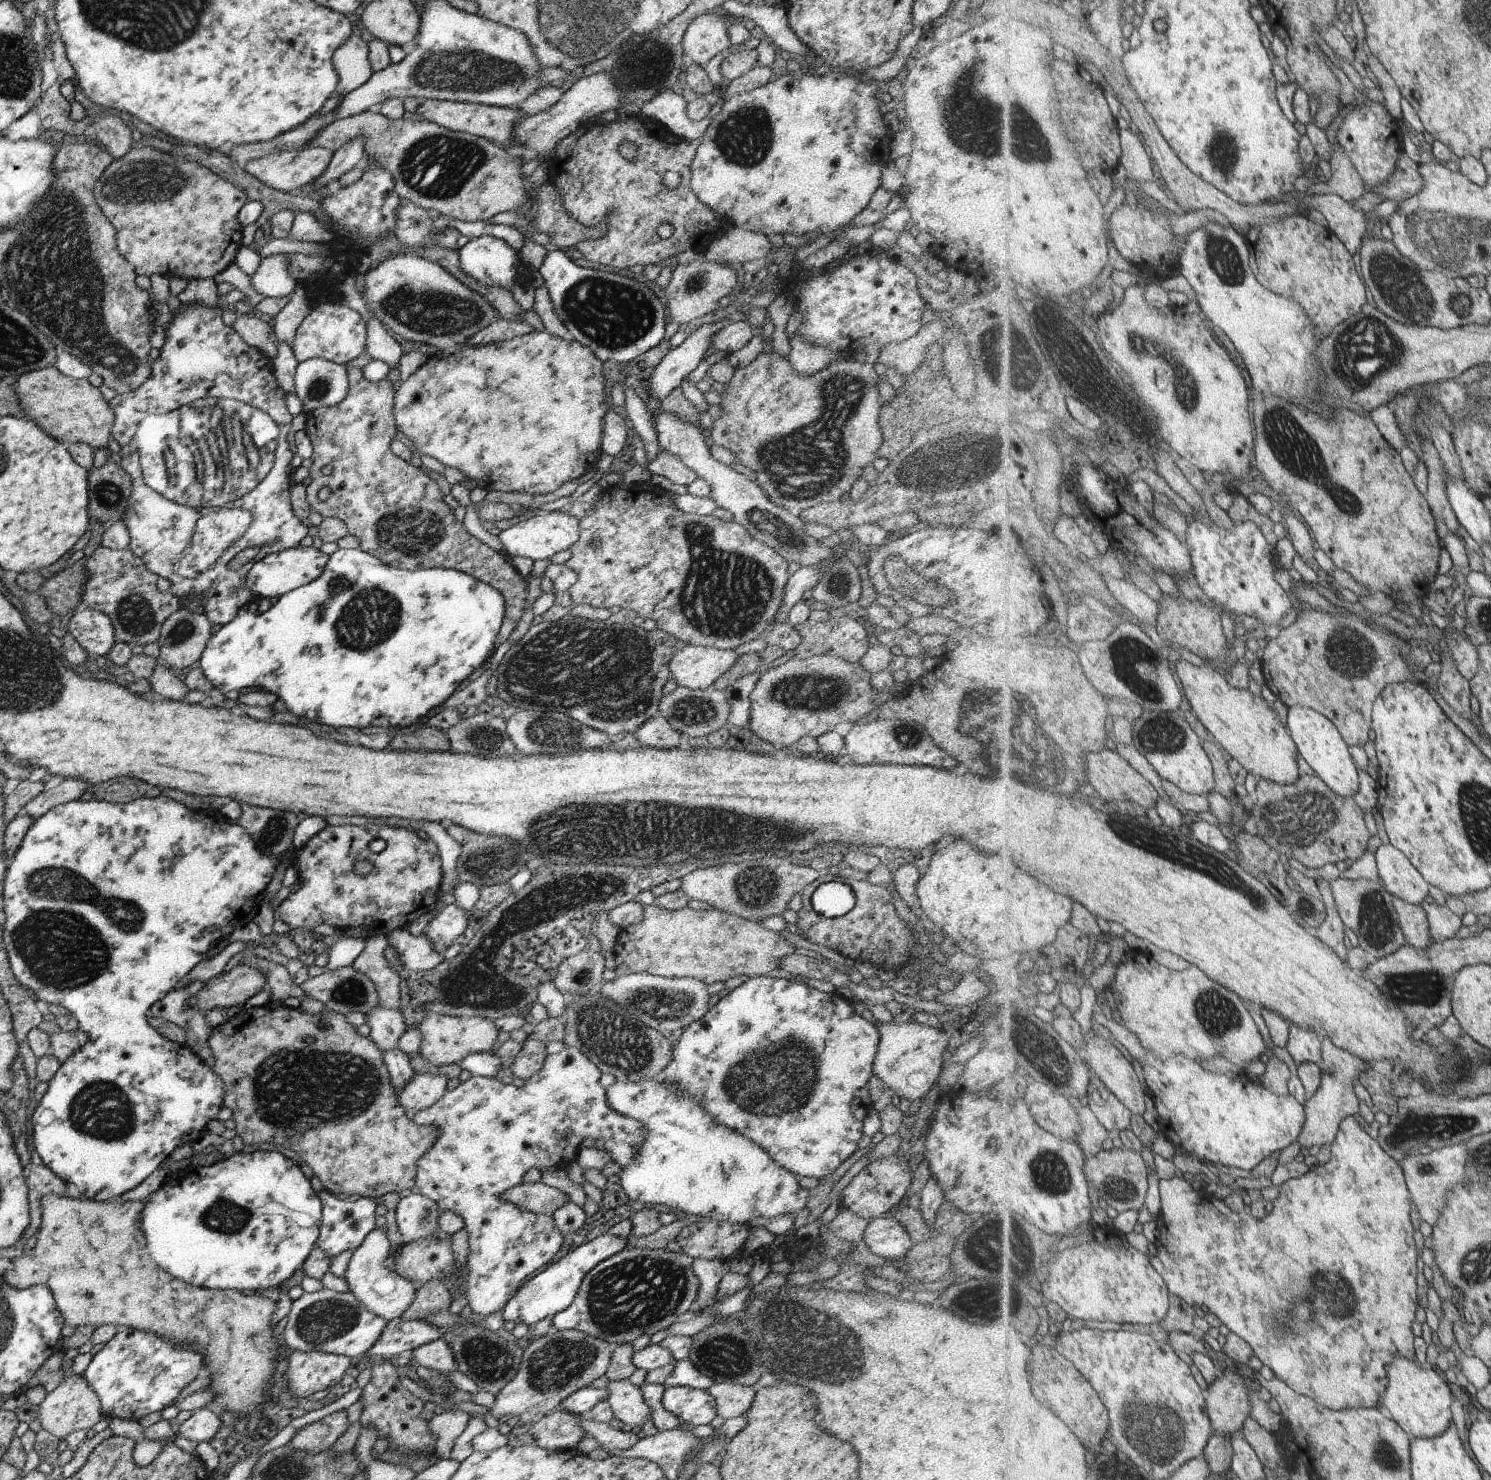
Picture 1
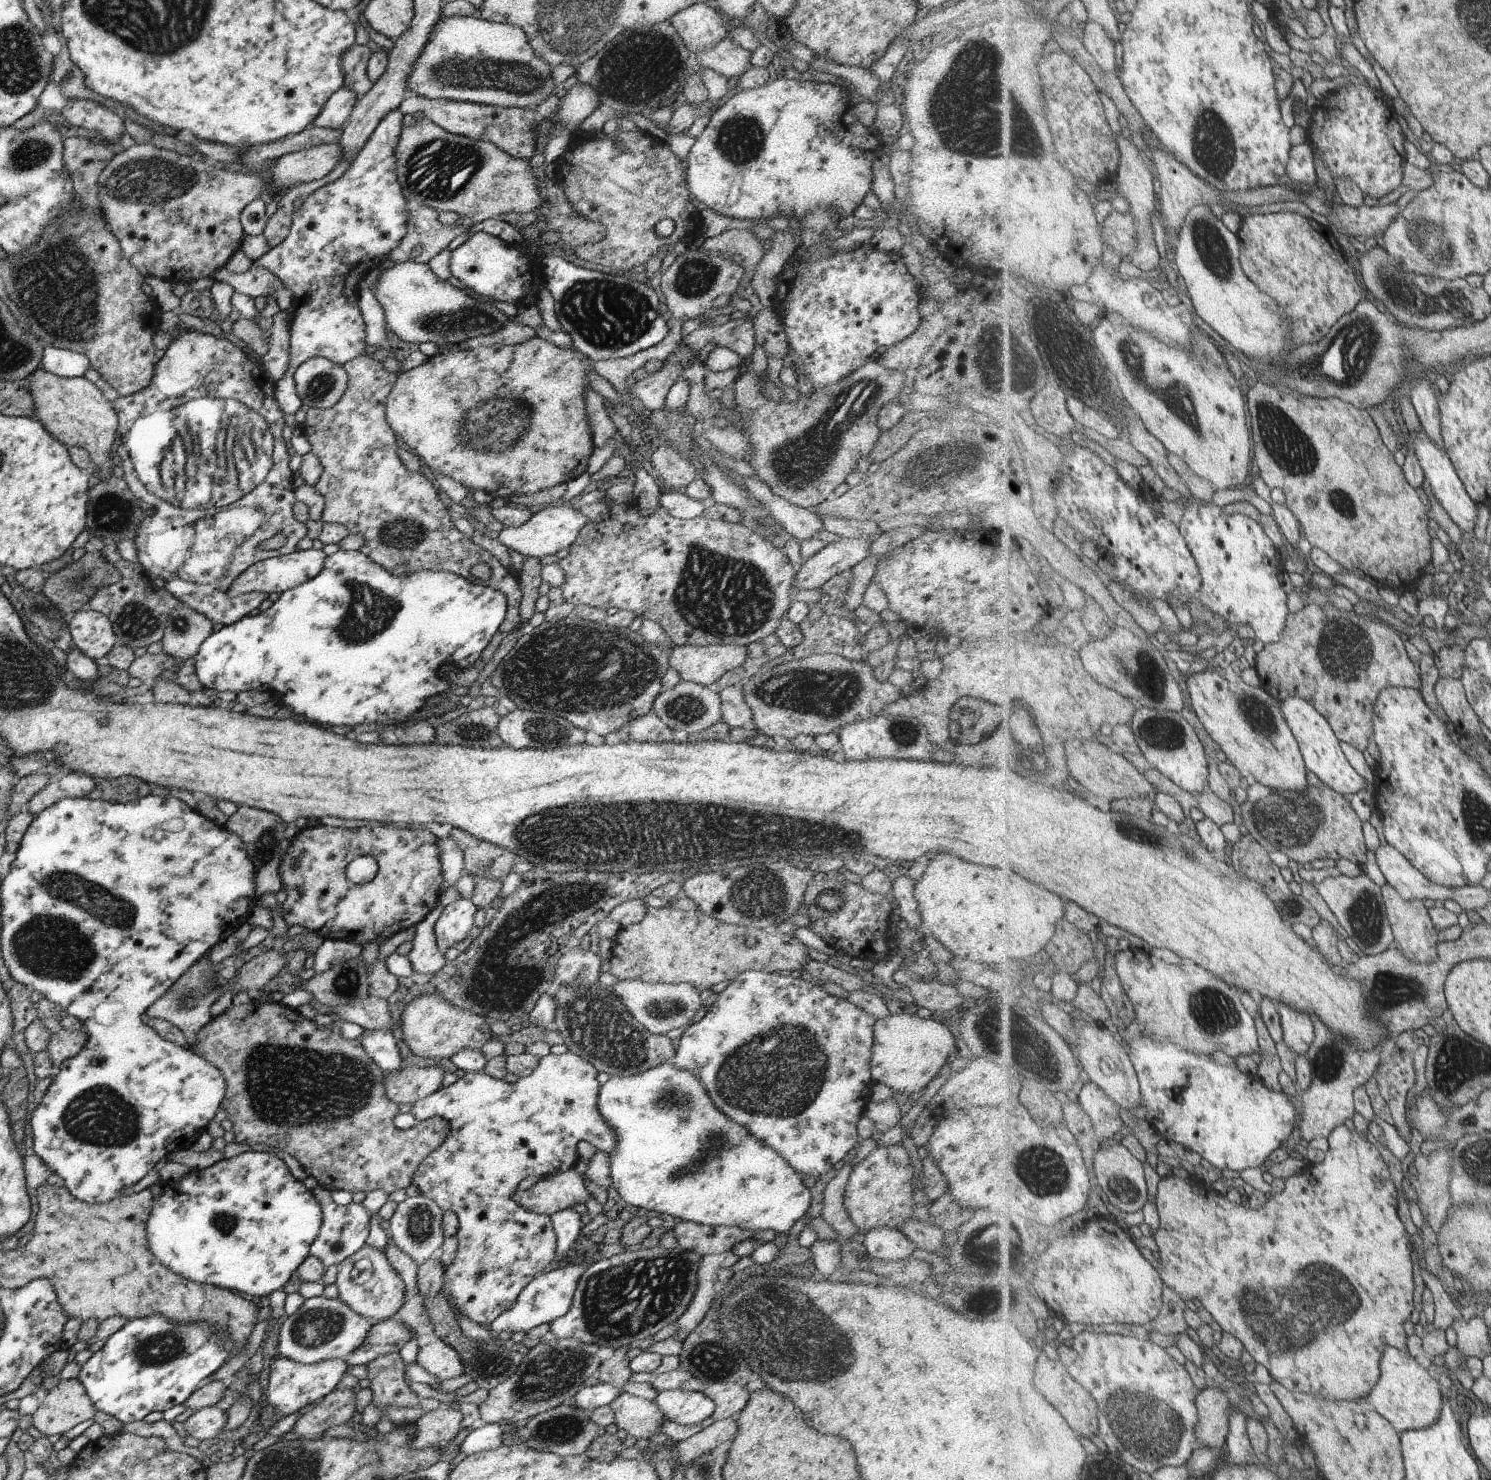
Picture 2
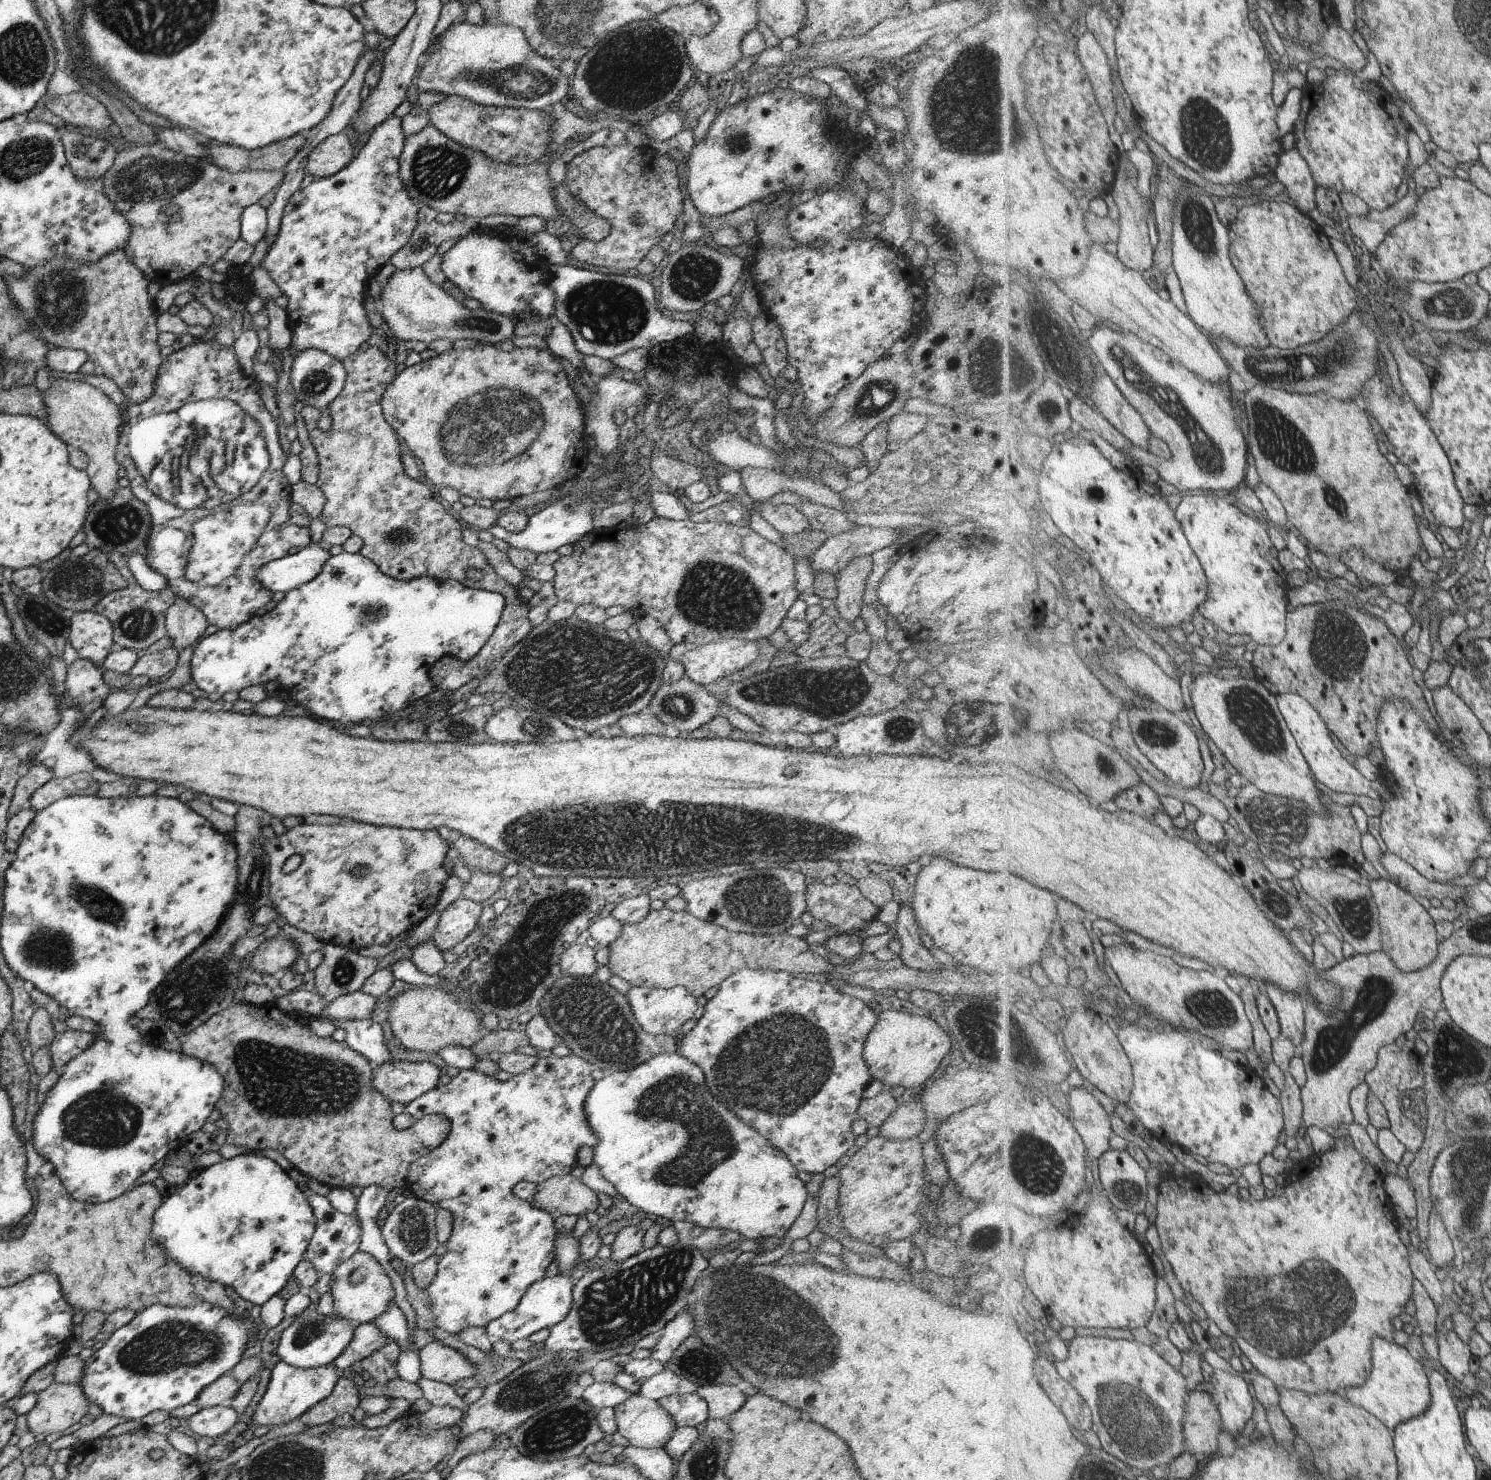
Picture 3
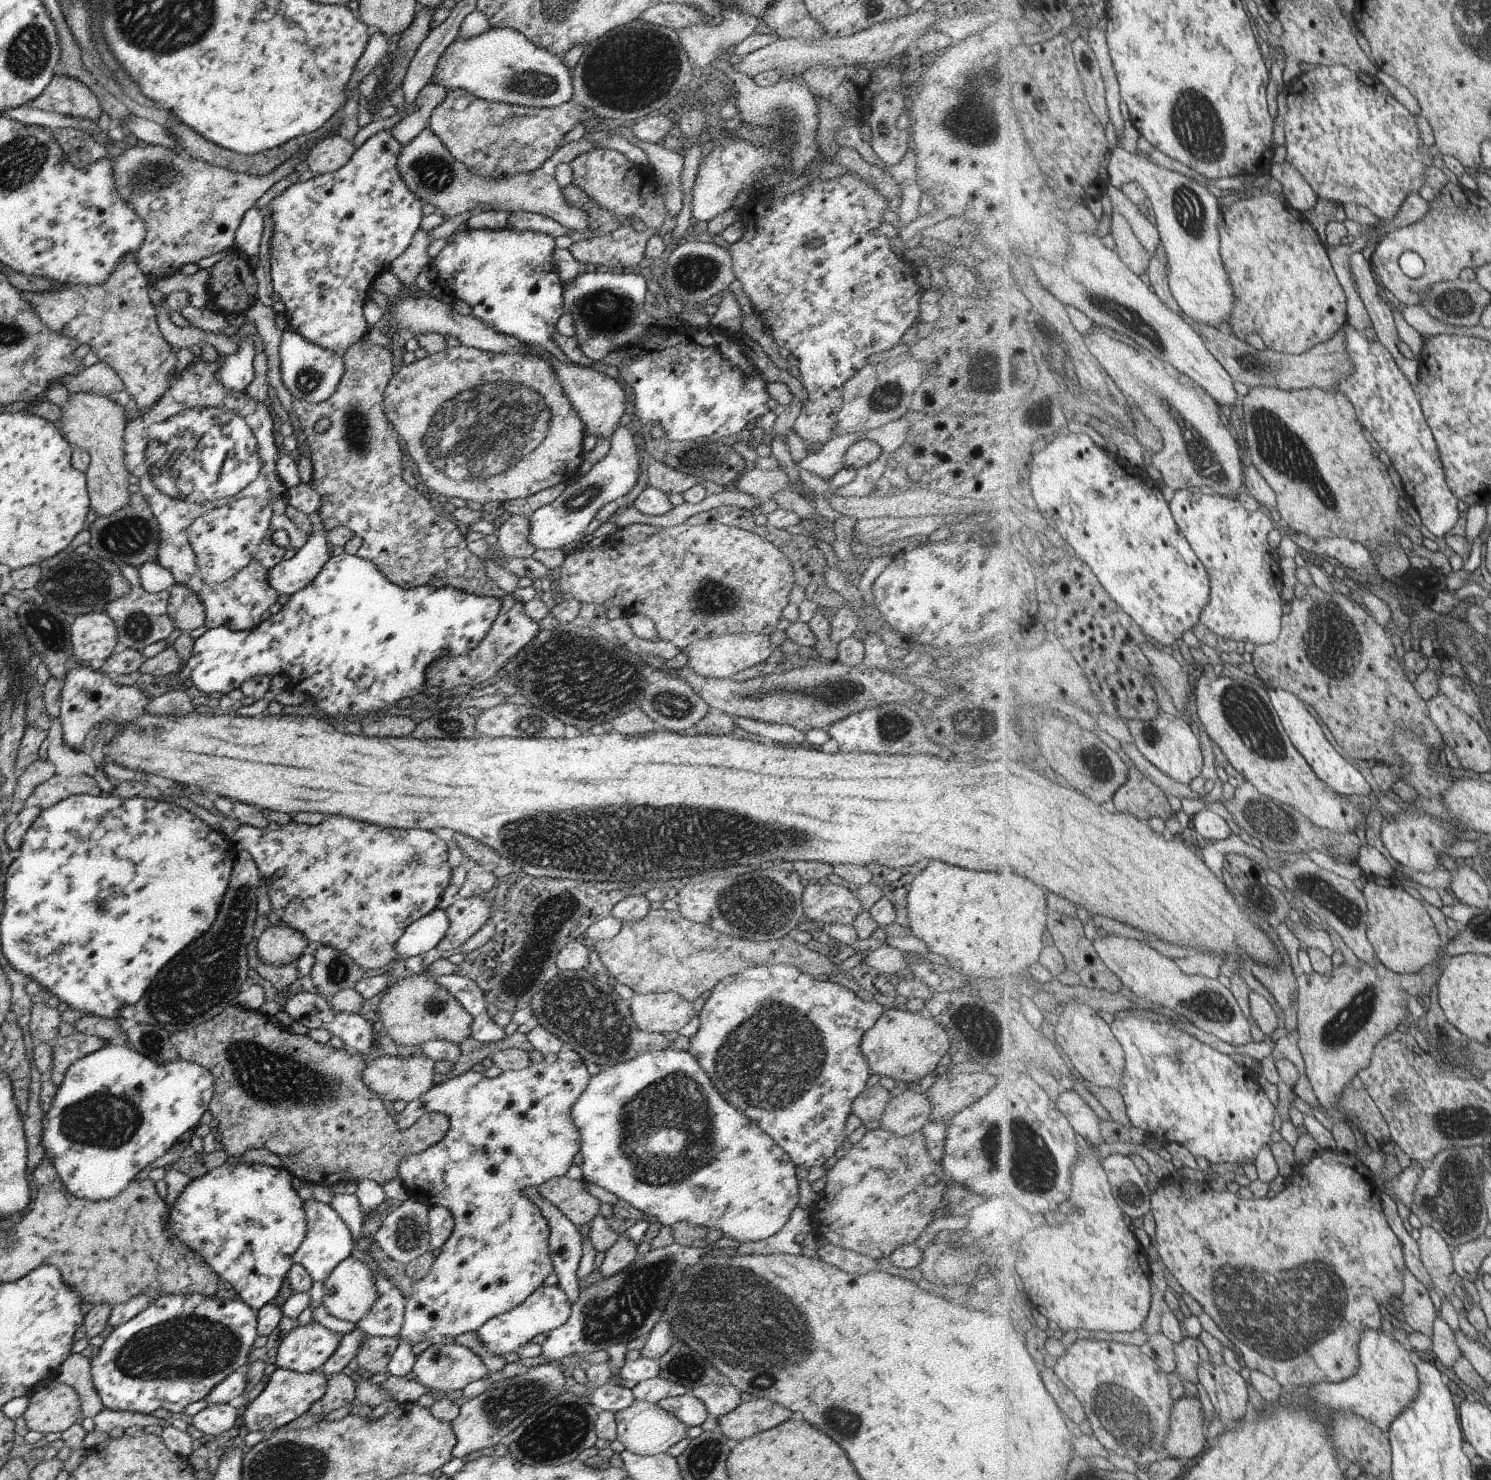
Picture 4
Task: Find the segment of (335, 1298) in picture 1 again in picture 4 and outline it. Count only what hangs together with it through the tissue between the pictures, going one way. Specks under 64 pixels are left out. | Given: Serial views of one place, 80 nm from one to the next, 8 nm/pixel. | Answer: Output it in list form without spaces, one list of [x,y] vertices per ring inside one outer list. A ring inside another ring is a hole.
[[[314,1321],[312,1325],[291,1329],[277,1348],[274,1369],[313,1372],[329,1359],[331,1352],[335,1352],[341,1338],[341,1334]]]

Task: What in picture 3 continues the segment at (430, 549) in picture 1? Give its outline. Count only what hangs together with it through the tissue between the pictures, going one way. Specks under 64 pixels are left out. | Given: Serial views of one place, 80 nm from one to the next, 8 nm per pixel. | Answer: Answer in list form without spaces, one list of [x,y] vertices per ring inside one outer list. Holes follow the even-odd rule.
[[[375,346],[365,352],[355,352],[343,361],[345,381],[341,392],[325,409],[331,418],[331,428],[321,432],[317,428],[320,410],[309,404],[298,405],[309,441],[317,460],[317,481],[315,486],[324,496],[319,520],[323,526],[341,525],[356,535],[362,546],[358,554],[371,563],[385,576],[407,582],[413,578],[425,577],[433,580],[455,580],[467,588],[501,594],[504,608],[491,636],[470,660],[443,656],[429,666],[429,680],[439,686],[459,688],[473,680],[477,674],[491,670],[495,664],[527,632],[534,627],[528,620],[528,610],[517,592],[507,586],[487,564],[485,556],[475,547],[463,542],[460,521],[453,513],[446,511],[436,492],[426,482],[412,480],[403,473],[400,460],[398,437],[387,425],[381,414],[380,401],[385,388],[395,378],[395,365],[385,353]],[[469,568],[480,570],[482,578],[474,581],[464,573]]]

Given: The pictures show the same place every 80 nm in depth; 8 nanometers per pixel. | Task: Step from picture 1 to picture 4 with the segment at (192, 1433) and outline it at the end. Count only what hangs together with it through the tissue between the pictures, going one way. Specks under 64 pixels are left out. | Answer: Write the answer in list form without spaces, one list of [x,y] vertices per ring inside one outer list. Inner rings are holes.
[[[229,1403],[208,1405],[191,1418],[191,1425],[203,1435],[217,1436],[236,1424],[240,1409]]]

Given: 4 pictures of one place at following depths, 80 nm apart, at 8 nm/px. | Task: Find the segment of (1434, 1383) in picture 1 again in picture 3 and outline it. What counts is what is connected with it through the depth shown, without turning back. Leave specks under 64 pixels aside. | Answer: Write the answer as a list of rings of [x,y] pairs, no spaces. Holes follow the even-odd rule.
[[[1375,1338],[1377,1342],[1373,1344],[1373,1370],[1363,1386],[1351,1386],[1345,1392],[1345,1400],[1351,1400],[1353,1404],[1365,1408],[1373,1416],[1379,1418],[1389,1430],[1395,1431],[1399,1424],[1404,1424],[1411,1418],[1417,1418],[1425,1414],[1431,1406],[1431,1384],[1429,1376],[1423,1364],[1416,1360],[1407,1350],[1399,1344],[1387,1338]]]

